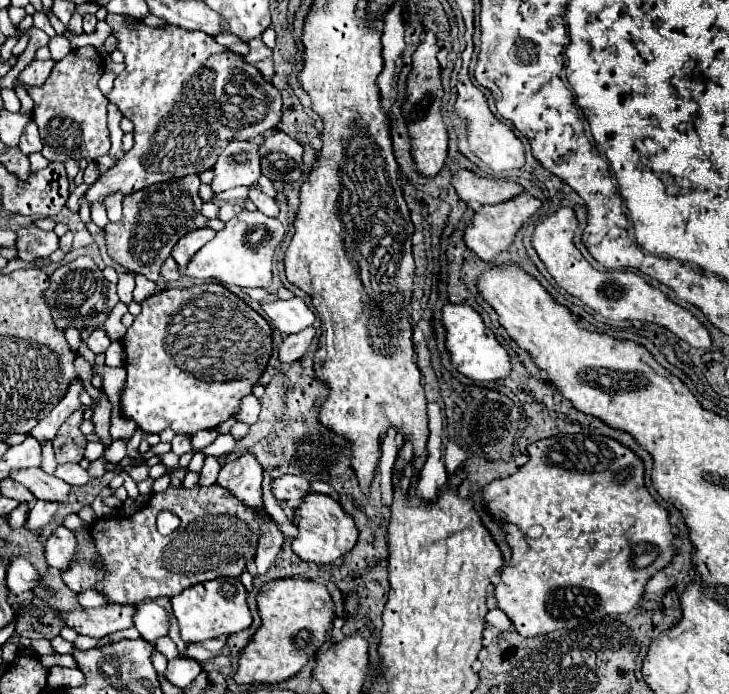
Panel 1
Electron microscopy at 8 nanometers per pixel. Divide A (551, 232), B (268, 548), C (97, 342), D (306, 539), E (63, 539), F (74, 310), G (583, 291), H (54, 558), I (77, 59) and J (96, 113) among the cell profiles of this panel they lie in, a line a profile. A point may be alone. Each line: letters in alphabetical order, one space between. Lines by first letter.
A G
B
C
D
E H
F
I J

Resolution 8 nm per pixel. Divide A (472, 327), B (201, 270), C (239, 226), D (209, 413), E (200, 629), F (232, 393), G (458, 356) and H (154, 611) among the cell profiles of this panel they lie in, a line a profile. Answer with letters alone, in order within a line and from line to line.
A G
B C
D F
E
H

